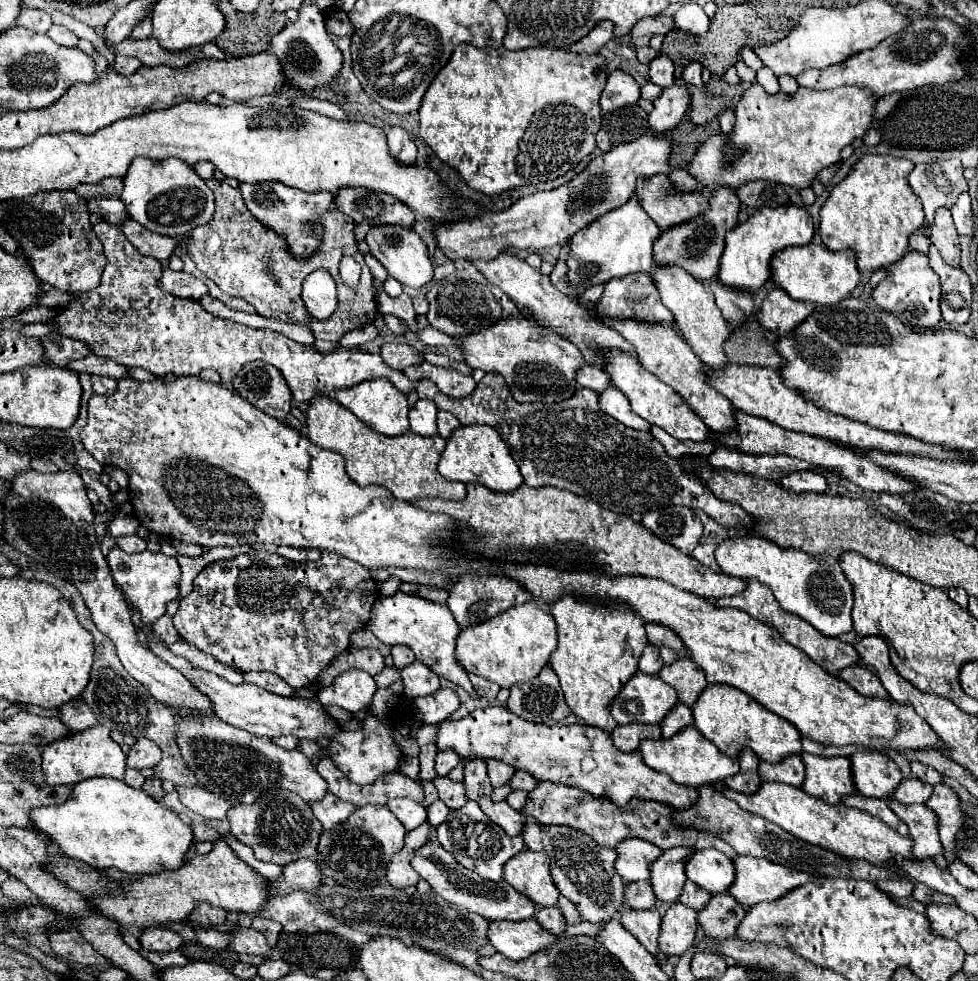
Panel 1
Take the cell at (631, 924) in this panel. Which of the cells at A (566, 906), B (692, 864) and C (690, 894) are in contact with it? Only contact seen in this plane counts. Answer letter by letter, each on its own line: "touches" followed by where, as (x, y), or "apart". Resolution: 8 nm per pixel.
A: apart
B: apart
C: apart

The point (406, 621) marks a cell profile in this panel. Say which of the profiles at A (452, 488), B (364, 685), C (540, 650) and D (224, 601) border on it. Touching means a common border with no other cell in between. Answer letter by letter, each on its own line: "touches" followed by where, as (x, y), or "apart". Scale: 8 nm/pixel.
A: apart
B: apart
C: touches (455, 656)
D: touches (370, 610)

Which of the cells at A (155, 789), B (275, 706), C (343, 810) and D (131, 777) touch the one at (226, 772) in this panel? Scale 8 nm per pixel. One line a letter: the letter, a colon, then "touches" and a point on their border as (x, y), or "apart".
A: apart
B: touches (241, 728)
C: touches (320, 799)
D: apart

